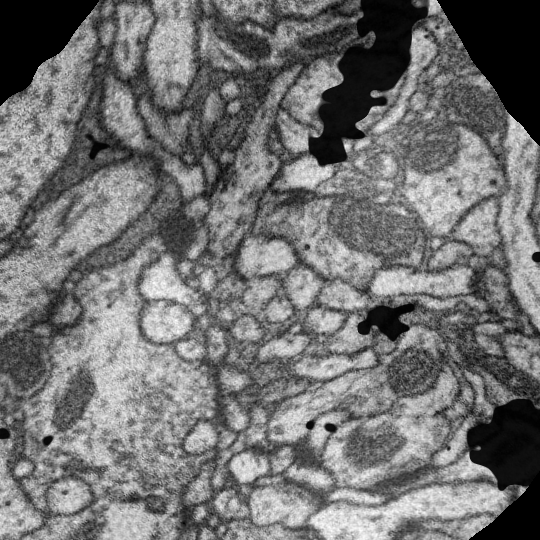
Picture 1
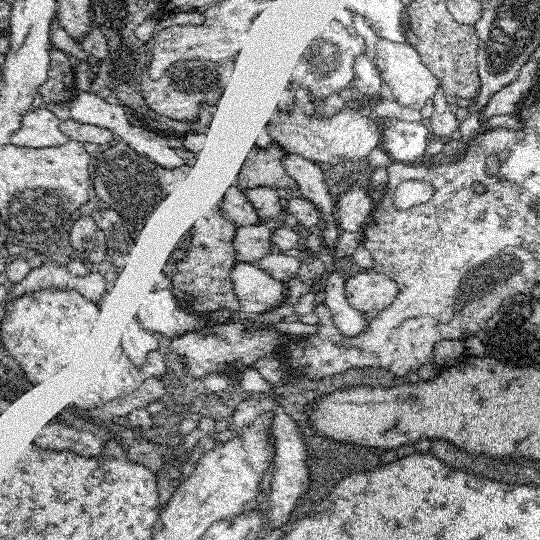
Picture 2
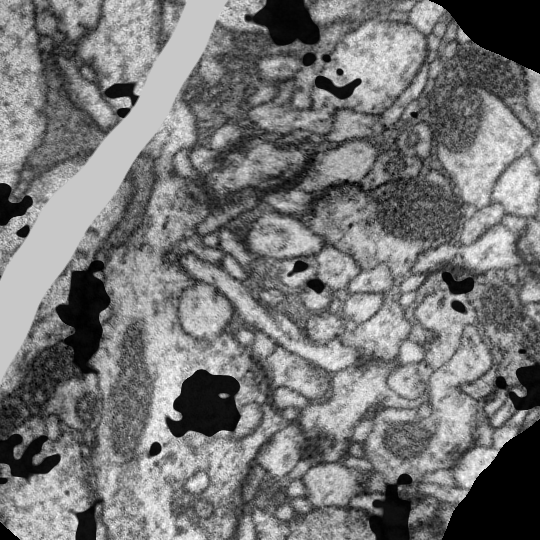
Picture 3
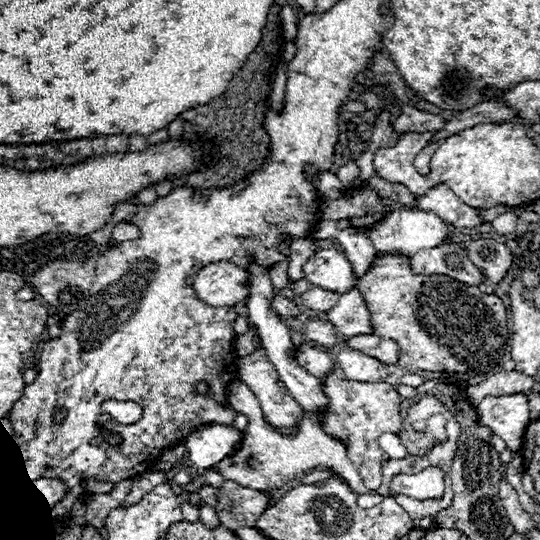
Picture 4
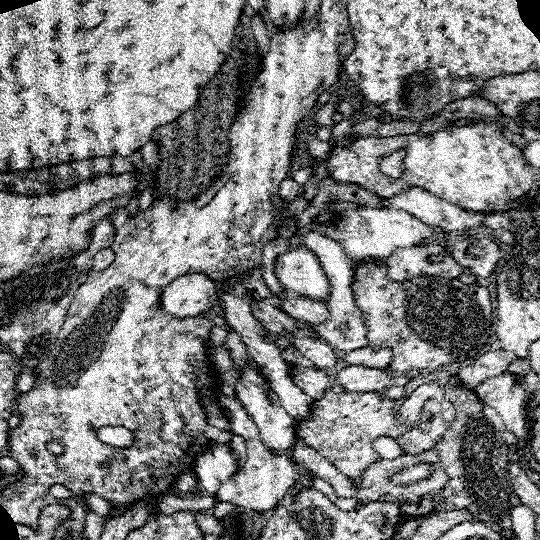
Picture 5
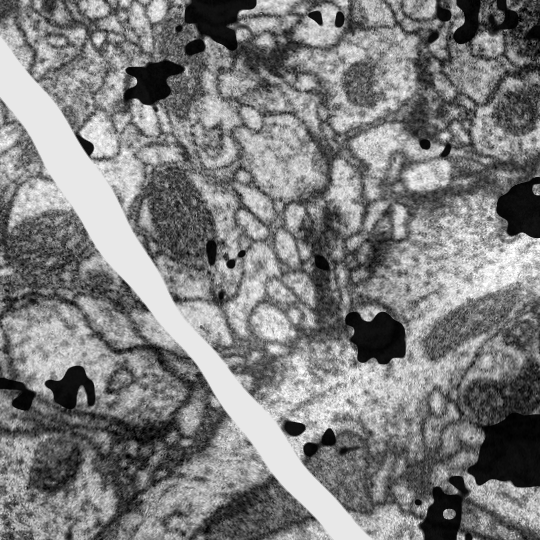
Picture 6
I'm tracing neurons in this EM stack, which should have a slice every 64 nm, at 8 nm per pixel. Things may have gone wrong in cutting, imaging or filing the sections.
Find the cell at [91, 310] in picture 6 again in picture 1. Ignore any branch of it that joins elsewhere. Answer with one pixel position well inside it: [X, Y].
[296, 137]

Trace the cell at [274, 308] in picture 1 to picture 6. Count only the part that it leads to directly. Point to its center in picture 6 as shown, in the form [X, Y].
[285, 248]

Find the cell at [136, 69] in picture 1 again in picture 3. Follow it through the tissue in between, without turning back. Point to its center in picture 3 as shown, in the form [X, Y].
[74, 0]

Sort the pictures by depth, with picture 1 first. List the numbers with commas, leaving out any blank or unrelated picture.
1, 2, 3, 4, 5, 6

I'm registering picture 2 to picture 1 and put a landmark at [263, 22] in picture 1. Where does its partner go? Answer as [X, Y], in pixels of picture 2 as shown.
[117, 464]

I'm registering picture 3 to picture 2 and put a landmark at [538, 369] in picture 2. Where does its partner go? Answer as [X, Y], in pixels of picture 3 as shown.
[24, 370]

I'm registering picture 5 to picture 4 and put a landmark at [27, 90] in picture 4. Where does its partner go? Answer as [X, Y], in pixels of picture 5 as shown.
[0, 122]

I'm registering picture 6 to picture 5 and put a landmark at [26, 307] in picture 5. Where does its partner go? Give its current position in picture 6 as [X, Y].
[508, 386]

